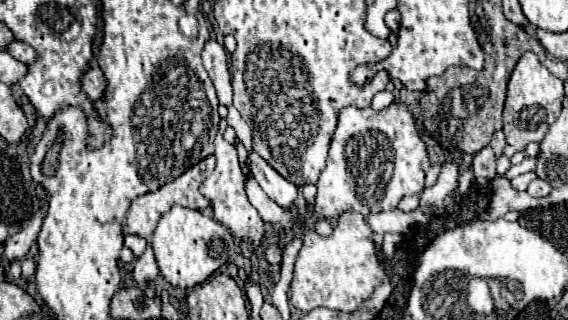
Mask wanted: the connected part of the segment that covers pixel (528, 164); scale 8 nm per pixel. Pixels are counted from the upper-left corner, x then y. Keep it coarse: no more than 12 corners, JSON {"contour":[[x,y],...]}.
{"contour":[[525,158],[505,176],[511,180],[517,174],[535,170],[537,158]]}

